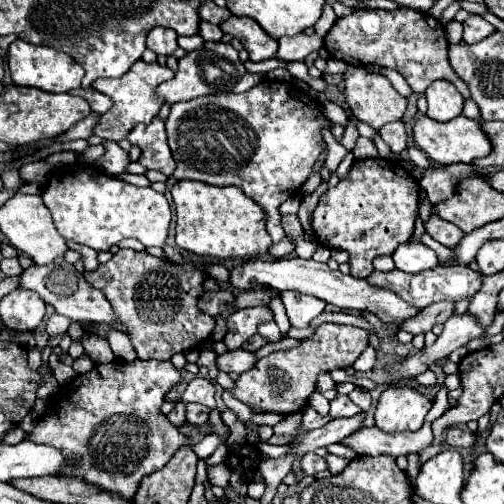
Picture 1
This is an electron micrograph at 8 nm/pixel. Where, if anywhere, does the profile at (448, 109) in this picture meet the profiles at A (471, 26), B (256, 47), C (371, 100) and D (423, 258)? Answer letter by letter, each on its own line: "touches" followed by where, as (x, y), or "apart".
A: apart
B: apart
C: apart
D: apart

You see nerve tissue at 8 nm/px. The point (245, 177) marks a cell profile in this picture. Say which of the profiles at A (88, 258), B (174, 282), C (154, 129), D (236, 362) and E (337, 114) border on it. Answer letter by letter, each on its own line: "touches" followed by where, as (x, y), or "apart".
A: apart
B: apart
C: touches (169, 147)
D: apart
E: touches (326, 114)

